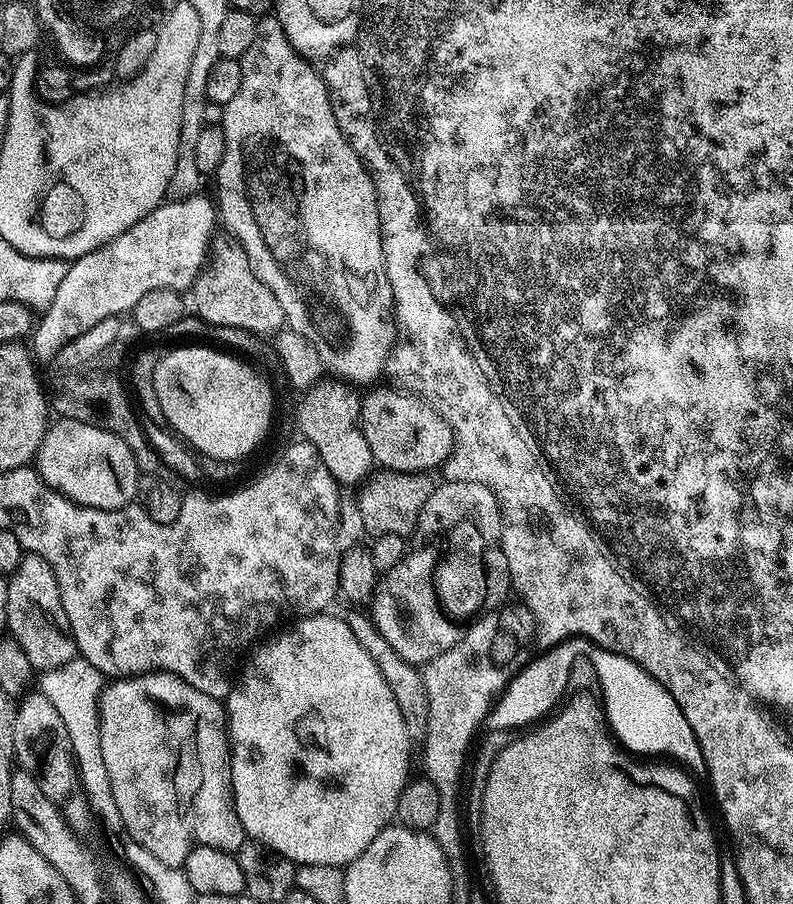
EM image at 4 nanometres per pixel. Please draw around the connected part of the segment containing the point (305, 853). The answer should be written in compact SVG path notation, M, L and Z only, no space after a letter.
M328 615L305 616L297 619L293 623L296 624L293 628L272 634L277 634L277 636L269 635L247 657L249 660L244 673L241 676L239 673L238 679L233 683L232 692L226 697L228 735L232 750L230 783L238 818L242 822L245 833L257 844L264 844L297 866L301 864L317 864L318 866L353 864L362 854L362 850L366 850L366 846L370 846L370 842L378 838L380 831L393 823L398 798L402 794L404 785L410 779L410 773L408 773L408 759L412 756L412 740L408 737L410 726L402 722L402 710L398 710L398 702L394 702L394 694L386 678L382 678L378 666L374 666L374 658L370 658L370 654L358 642L358 638L354 638L350 626L346 626L343 618L339 615L337 617Z

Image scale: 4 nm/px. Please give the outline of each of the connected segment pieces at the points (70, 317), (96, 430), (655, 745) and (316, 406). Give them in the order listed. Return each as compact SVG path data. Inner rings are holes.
M197 194L185 200L165 202L109 244L71 261L62 286L58 286L58 294L54 294L54 302L43 309L41 316L44 317L41 320L39 317L31 333L33 357L37 361L55 361L66 342L78 338L78 334L86 334L86 330L102 318L131 313L138 298L150 294L150 290L191 289L206 263L206 253L214 236L212 227L218 224L217 209L209 200L204 194Z
M63 418L49 423L40 449L36 451L34 467L40 477L66 499L84 508L102 510L125 508L133 503L136 500L136 484L141 477L134 454L130 454L130 446L126 446L122 438L98 426Z
M588 642L583 645L596 676L600 679L600 688L604 691L602 703L608 714L608 722L615 739L629 753L665 752L673 761L687 766L693 773L704 772L702 750L694 738L694 730L690 730L690 722L686 722L686 714L674 702L674 698L657 682L645 668L639 668L632 660L607 652ZM684 763L684 764L683 764ZM692 768L693 769L692 769ZM696 771L696 772L695 772Z
M324 378L307 389L301 396L304 397L301 398L300 409L296 412L296 420L300 423L300 432L304 435L301 437L316 447L322 462L326 462L326 470L330 470L330 474L336 481L363 481L373 471L371 468L374 468L374 461L370 454L370 446L366 446L366 438L360 429L361 393L347 382L341 382L336 378Z

